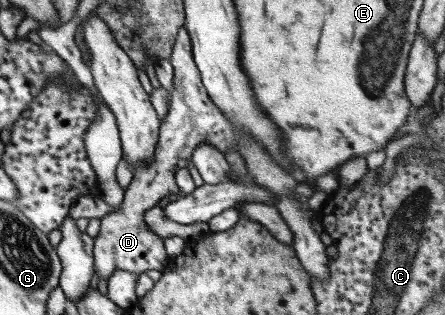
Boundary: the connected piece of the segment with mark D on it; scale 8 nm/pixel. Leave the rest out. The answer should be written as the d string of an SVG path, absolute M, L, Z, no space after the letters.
M185 28L177 32L169 58L173 69L172 91L163 123L160 123L158 139L151 160L136 164L132 179L124 190L119 210L106 214L100 220L98 235L92 238L92 257L98 280L108 278L114 270L141 273L145 270L166 270L169 259L161 243L161 237L153 234L145 225L142 212L156 206L166 194L180 194L173 180L177 160L190 157L200 142L214 146L219 152L229 148L236 151L235 130L232 124L215 106L200 81L200 74L193 62L190 40Z

